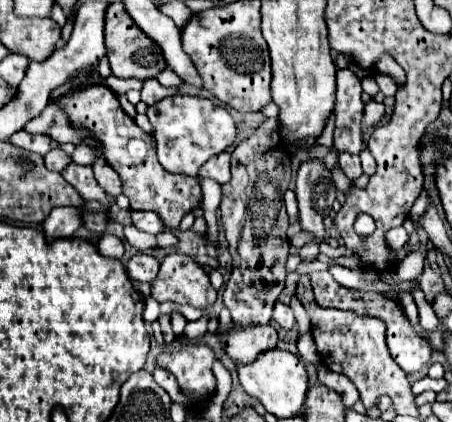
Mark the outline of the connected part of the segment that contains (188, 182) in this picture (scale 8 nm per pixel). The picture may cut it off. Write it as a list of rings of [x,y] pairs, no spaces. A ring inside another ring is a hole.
[[[86,85],[56,99],[56,105],[62,107],[74,127],[86,129],[90,137],[98,143],[104,159],[122,179],[122,189],[124,195],[130,199],[130,209],[154,211],[160,215],[168,229],[174,229],[180,225],[184,213],[192,211],[200,203],[202,191],[198,181],[188,175],[168,173],[160,167],[152,135],[144,133],[134,123],[134,119],[124,113],[112,89],[108,89],[106,85]]]

